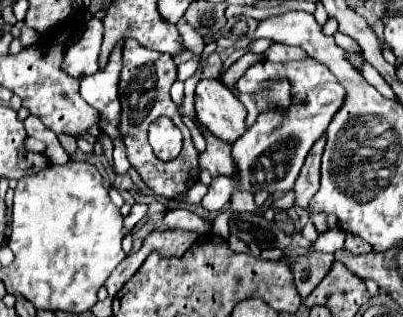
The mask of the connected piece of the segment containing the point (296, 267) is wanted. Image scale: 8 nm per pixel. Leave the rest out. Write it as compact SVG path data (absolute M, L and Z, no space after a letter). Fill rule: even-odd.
M310 251L306 255L296 257L296 261L290 267L294 271L294 285L302 299L308 297L314 291L314 287L326 277L332 263L334 263L334 255L320 251Z

